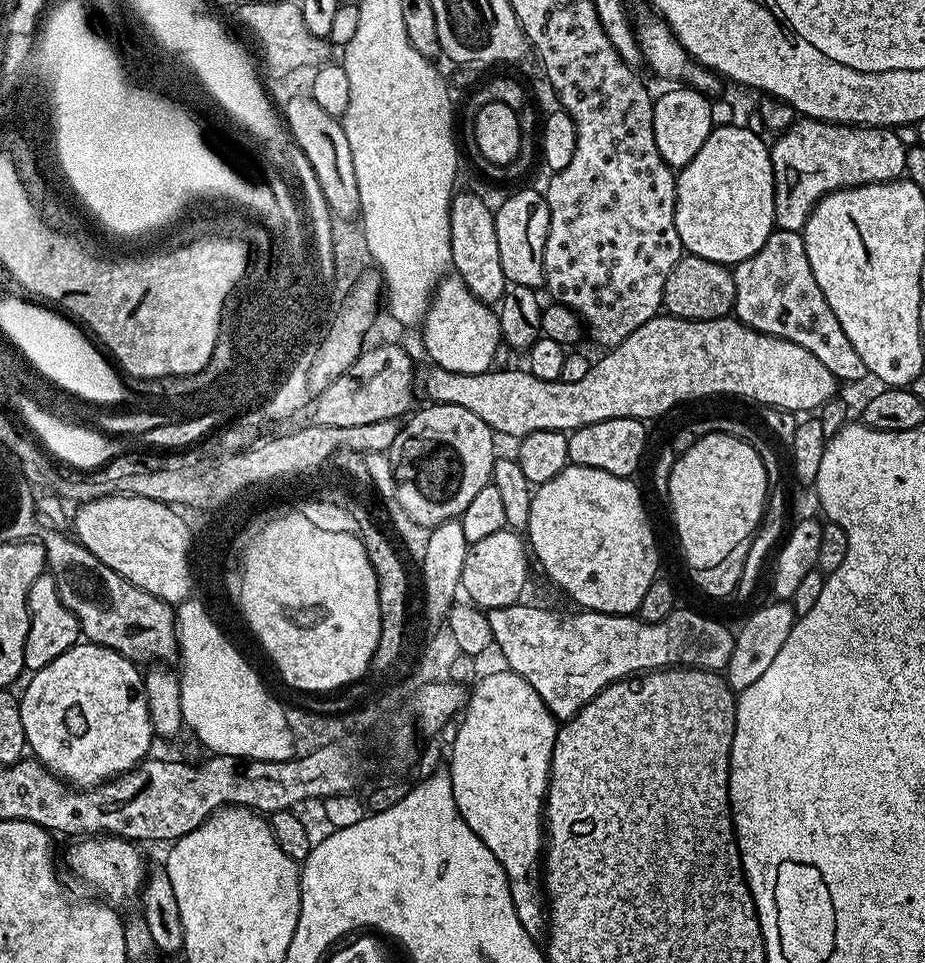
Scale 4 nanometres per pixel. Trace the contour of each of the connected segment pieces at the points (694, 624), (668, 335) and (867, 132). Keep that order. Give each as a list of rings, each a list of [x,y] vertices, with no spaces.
[[[517,602],[510,606],[502,606],[501,608],[489,608],[486,615],[490,622],[490,630],[492,631],[492,643],[498,649],[504,652],[512,652],[511,671],[516,672],[522,678],[526,678],[526,682],[530,682],[530,686],[534,686],[534,690],[538,690],[538,698],[542,698],[542,702],[546,702],[546,706],[552,711],[557,721],[563,722],[577,716],[586,705],[595,698],[598,693],[606,686],[610,686],[615,680],[626,680],[637,674],[650,672],[658,668],[702,668],[705,670],[724,670],[730,662],[731,651],[734,650],[736,637],[733,629],[728,629],[726,625],[719,624],[716,620],[707,620],[704,616],[699,616],[696,612],[683,612],[677,610],[671,612],[662,622],[654,622],[646,624],[643,620],[635,615],[627,616],[611,616],[605,612],[589,612],[587,610],[572,610],[569,616],[563,616],[560,612],[547,612],[544,608],[535,608],[532,604],[524,604],[525,602]]]
[[[657,314],[654,318],[650,318],[650,322],[646,322],[642,326],[638,326],[638,330],[634,330],[634,334],[630,334],[623,340],[621,344],[614,348],[609,348],[603,353],[604,357],[600,361],[593,363],[588,369],[586,378],[580,379],[579,382],[566,382],[565,380],[543,380],[542,378],[534,378],[534,374],[520,368],[500,368],[489,370],[482,374],[458,374],[451,372],[445,368],[428,366],[422,372],[422,392],[429,397],[427,398],[434,404],[449,404],[450,406],[463,406],[465,410],[470,410],[470,414],[478,414],[478,418],[482,418],[482,422],[486,422],[486,426],[492,428],[493,433],[504,436],[513,436],[519,438],[537,432],[538,430],[558,430],[559,432],[570,433],[575,428],[582,426],[590,426],[594,422],[606,422],[610,418],[634,418],[635,420],[643,420],[651,422],[655,416],[660,416],[663,412],[671,410],[675,404],[680,404],[683,400],[696,400],[699,396],[745,396],[748,400],[757,400],[760,406],[769,408],[784,408],[788,412],[795,414],[812,414],[826,403],[831,396],[837,395],[838,381],[834,374],[830,374],[830,370],[826,370],[826,366],[822,366],[822,362],[818,362],[818,358],[814,358],[814,354],[810,354],[810,350],[802,350],[802,346],[798,346],[794,342],[784,340],[780,336],[767,336],[758,330],[754,330],[749,324],[743,324],[741,320],[735,318],[725,318],[722,320],[683,320],[677,316],[667,314]]]
[[[797,119],[771,141],[774,166],[776,228],[803,233],[804,223],[822,197],[840,188],[880,184],[905,173],[907,145],[895,129],[829,124],[827,120]]]

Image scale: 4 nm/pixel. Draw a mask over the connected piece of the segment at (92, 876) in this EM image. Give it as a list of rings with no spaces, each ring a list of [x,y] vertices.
[[[97,836],[95,838],[80,838],[68,848],[68,853],[62,856],[62,860],[68,863],[68,868],[84,884],[89,884],[93,888],[95,895],[101,901],[113,906],[128,904],[139,897],[146,879],[146,867],[144,868],[144,856],[139,852],[137,845],[130,840],[123,840],[121,836]]]

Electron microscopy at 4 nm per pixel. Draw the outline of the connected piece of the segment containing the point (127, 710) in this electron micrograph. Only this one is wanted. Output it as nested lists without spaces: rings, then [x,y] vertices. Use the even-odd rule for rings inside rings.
[[[77,642],[70,650],[58,654],[58,658],[54,658],[54,662],[42,666],[42,670],[31,673],[27,678],[29,679],[28,685],[25,686],[24,693],[20,692],[18,696],[27,747],[35,759],[39,760],[45,768],[55,772],[61,780],[67,780],[69,784],[78,788],[95,788],[97,784],[105,784],[107,780],[112,780],[116,776],[122,775],[123,772],[136,768],[140,761],[151,753],[148,751],[152,748],[154,733],[150,722],[150,706],[146,702],[144,672],[141,671],[135,660],[127,660],[122,654],[118,654],[101,644]]]

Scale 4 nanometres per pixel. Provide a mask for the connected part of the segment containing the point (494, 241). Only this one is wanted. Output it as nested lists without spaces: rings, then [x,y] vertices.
[[[457,191],[452,197],[450,254],[455,275],[483,304],[499,305],[504,298],[506,281],[502,274],[502,258],[498,254],[498,230],[493,205],[488,205],[472,192]]]

